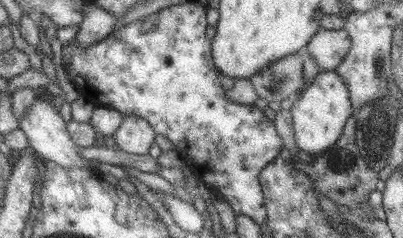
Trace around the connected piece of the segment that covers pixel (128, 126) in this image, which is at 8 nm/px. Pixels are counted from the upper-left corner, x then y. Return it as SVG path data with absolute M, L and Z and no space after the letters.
M132 115L122 120L120 129L111 138L117 149L130 152L130 154L145 155L150 154L158 136L155 128L146 118Z

